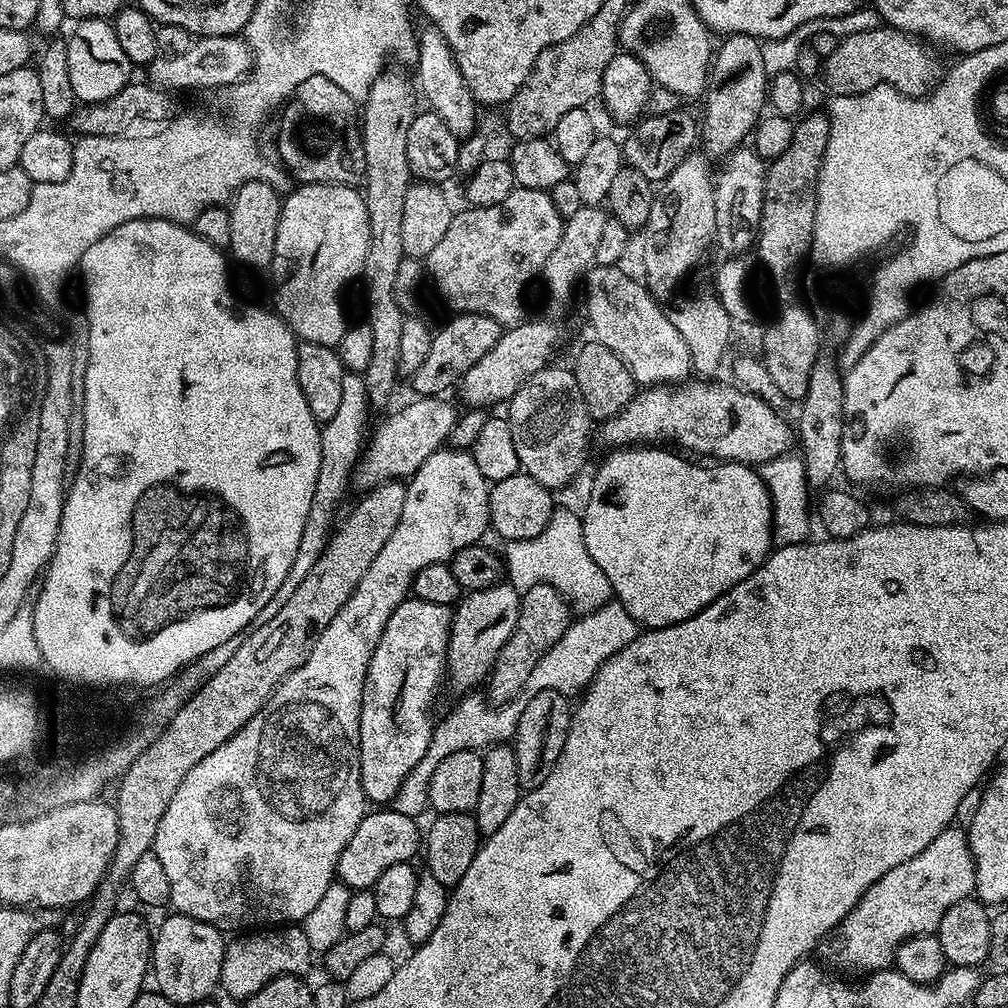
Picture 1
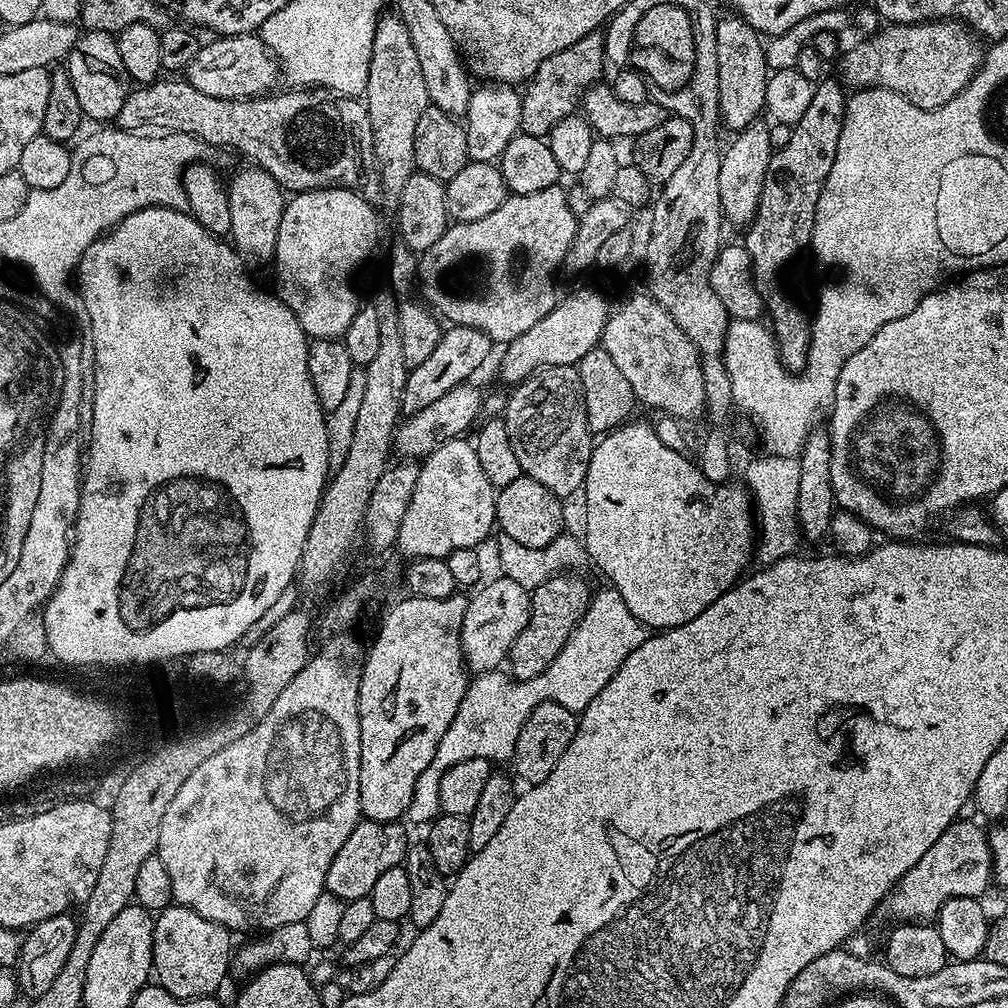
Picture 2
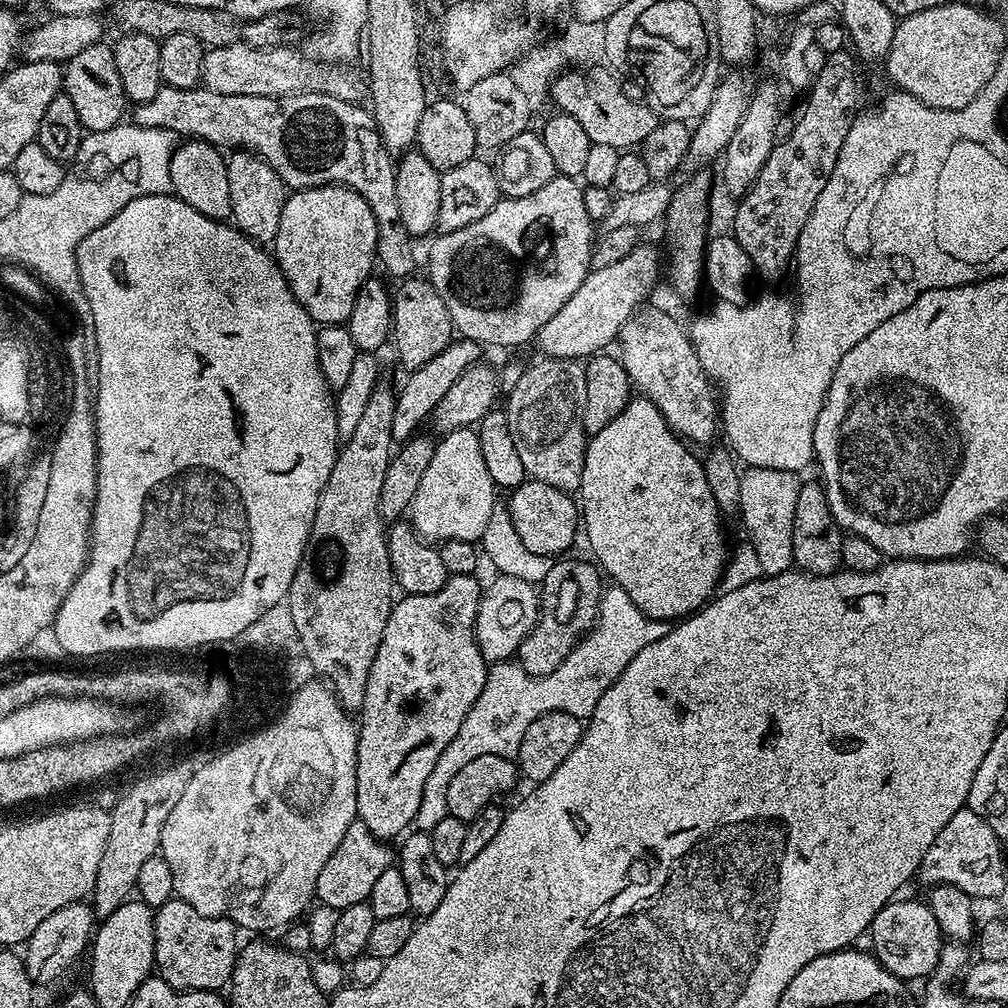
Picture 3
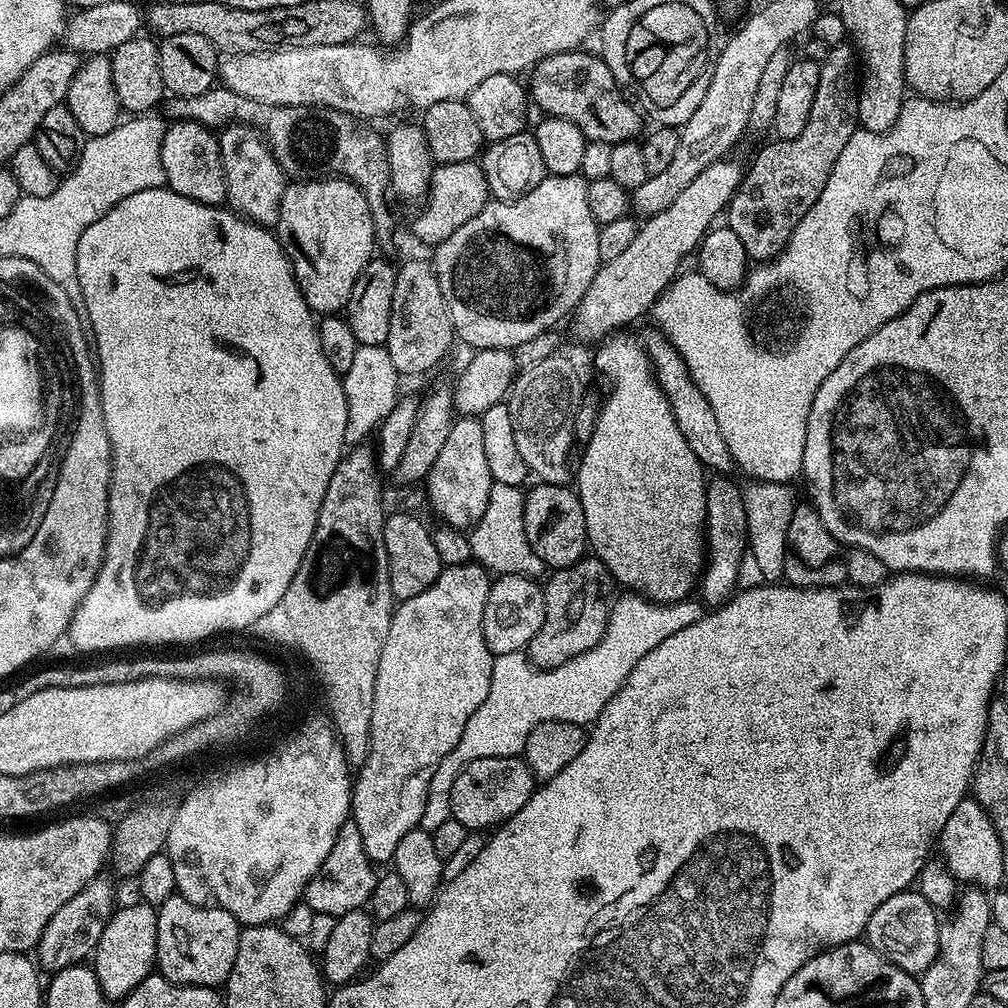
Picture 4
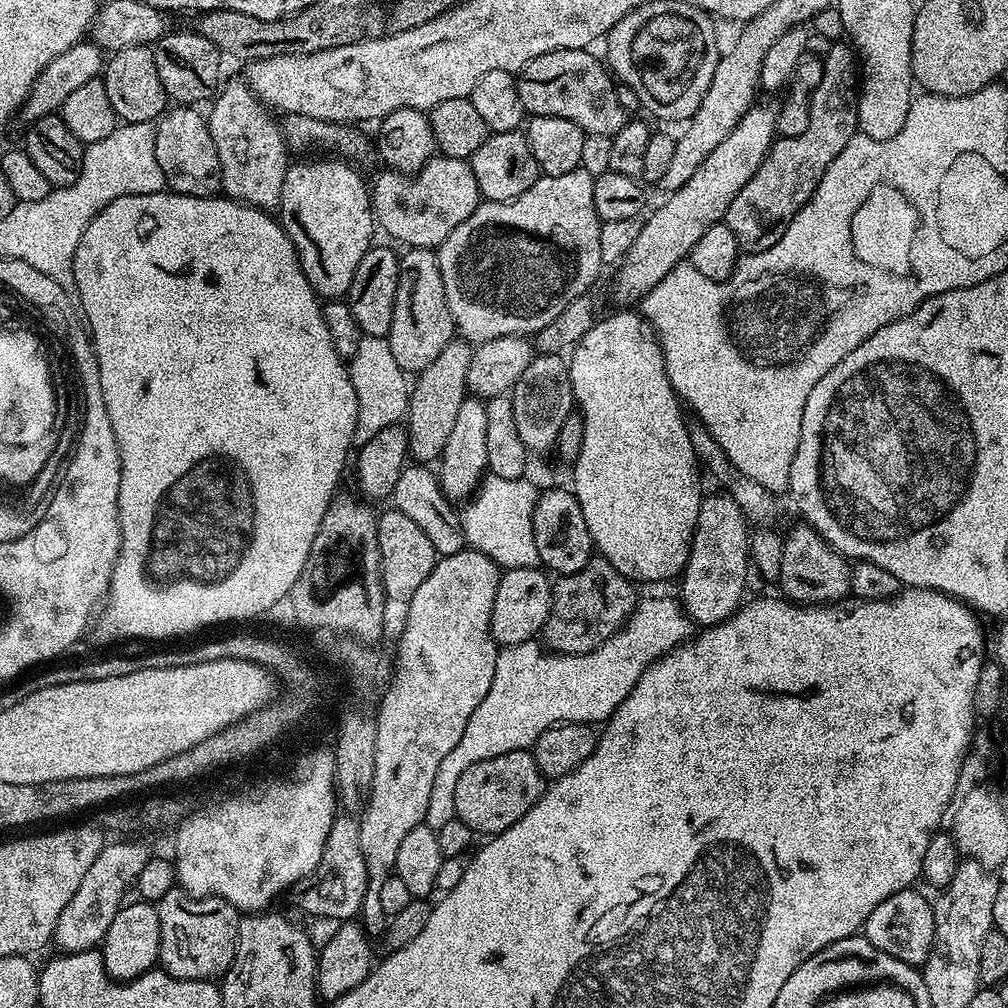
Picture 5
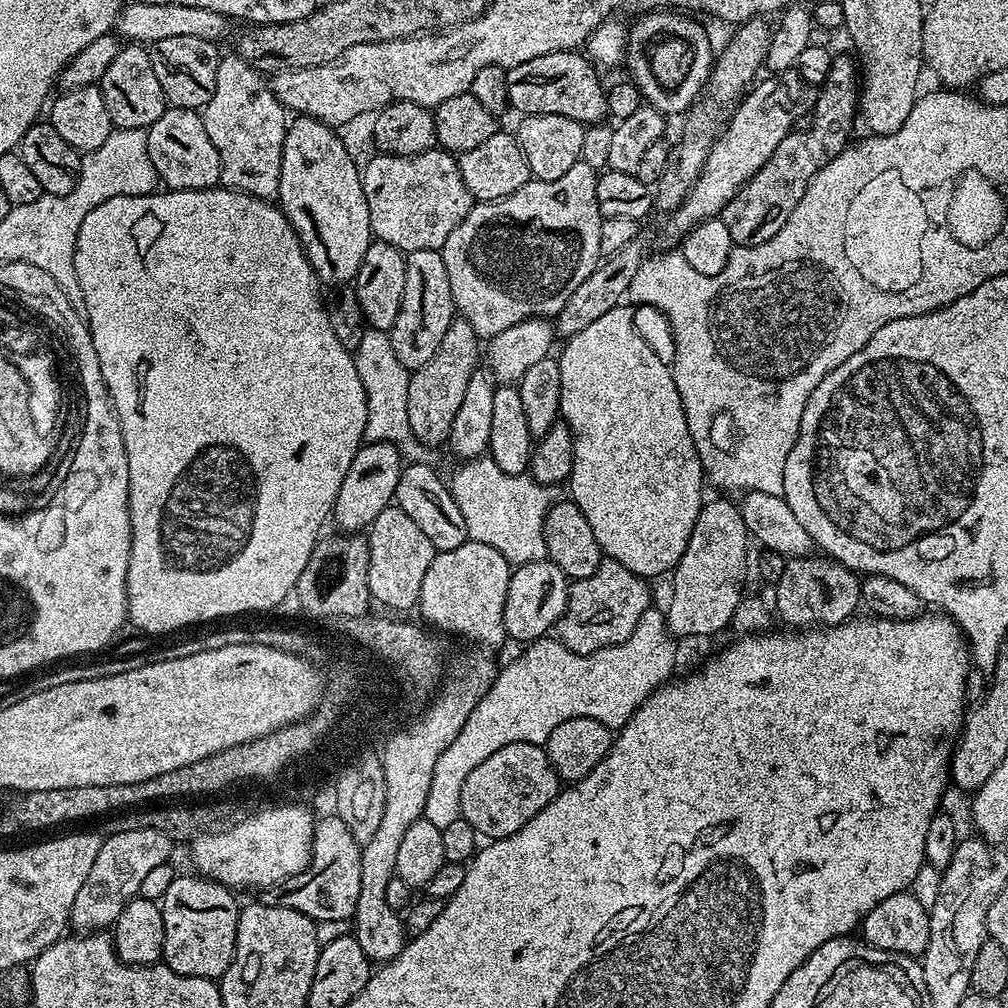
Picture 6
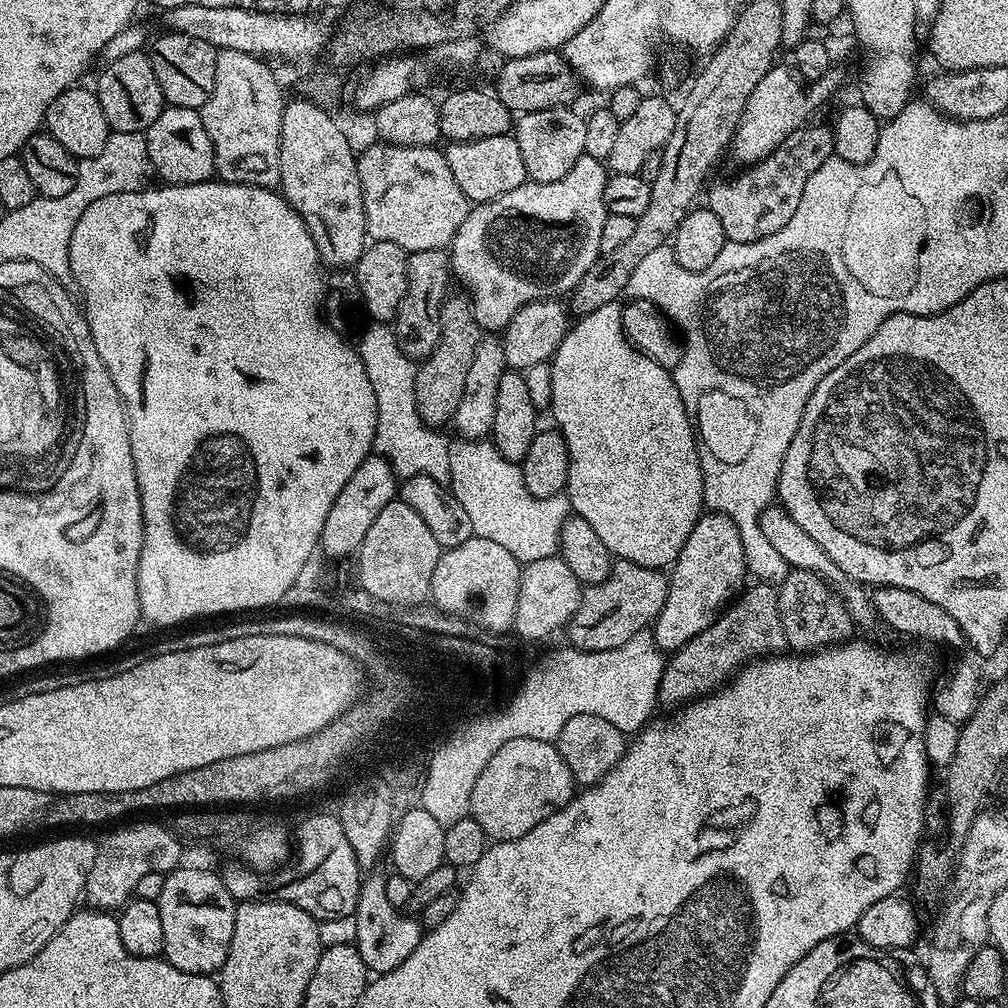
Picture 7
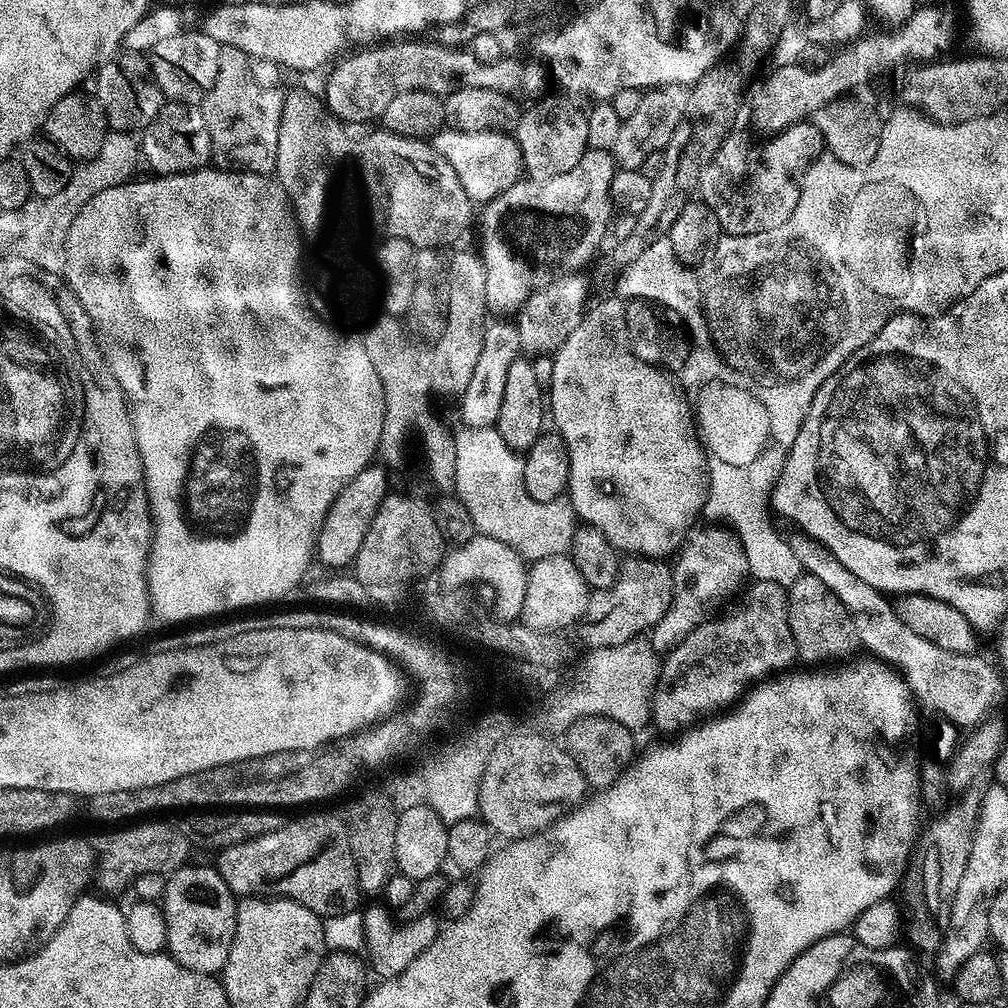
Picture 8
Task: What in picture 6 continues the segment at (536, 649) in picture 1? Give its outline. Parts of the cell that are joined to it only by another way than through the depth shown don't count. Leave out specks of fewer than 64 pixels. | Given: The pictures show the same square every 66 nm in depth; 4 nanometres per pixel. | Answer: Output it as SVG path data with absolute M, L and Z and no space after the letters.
M601 559L598 570L594 570L590 578L569 583L566 610L556 623L555 635L560 643L580 656L625 642L638 625L638 618L653 607L654 600L648 584L645 577L634 574L634 570L626 570L622 562Z

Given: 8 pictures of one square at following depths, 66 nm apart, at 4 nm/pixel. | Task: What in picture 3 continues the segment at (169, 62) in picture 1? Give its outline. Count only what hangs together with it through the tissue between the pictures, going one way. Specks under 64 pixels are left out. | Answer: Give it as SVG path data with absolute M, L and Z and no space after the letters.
M237 42L221 48L210 48L204 54L203 87L214 90L218 94L258 94L259 96L290 96L294 92L325 92L339 100L353 102L365 95L366 84L356 72L351 72L348 66L329 66L324 62L317 62L307 55L299 56L295 47L286 48L255 48L243 42Z

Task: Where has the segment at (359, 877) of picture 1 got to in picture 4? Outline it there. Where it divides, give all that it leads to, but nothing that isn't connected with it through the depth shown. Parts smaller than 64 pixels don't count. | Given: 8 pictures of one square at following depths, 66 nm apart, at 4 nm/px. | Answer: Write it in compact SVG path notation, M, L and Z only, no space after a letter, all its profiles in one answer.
M349 818L338 830L338 838L330 849L330 854L326 854L326 862L322 862L312 881L304 887L303 903L308 903L313 913L321 912L334 917L364 908L372 899L377 875L377 869L362 844L362 834Z

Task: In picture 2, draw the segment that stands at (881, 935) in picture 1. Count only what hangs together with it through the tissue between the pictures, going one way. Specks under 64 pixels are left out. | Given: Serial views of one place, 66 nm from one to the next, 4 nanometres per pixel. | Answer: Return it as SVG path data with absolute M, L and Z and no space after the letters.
M958 818L914 862L910 870L899 880L884 897L882 901L882 912L892 919L892 922L928 922L931 921L941 910L947 900L959 896L983 897L988 884L992 879L992 851L988 845L988 832L980 829L972 820Z

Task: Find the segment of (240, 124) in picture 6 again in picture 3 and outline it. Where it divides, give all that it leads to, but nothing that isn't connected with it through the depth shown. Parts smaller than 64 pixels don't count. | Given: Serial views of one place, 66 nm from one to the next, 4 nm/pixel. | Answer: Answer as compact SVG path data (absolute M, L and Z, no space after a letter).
M236 150L227 157L227 161L232 203L231 223L257 244L271 245L278 234L278 222L282 222L282 206L288 200L289 189L285 188L282 178L278 178L272 167L254 152Z

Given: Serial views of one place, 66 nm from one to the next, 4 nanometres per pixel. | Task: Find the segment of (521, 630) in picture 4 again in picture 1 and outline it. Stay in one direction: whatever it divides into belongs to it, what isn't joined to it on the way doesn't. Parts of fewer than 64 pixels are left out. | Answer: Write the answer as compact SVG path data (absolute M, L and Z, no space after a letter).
M497 582L489 588L468 592L455 605L452 614L452 629L448 635L448 655L446 657L446 680L460 691L468 694L475 684L487 681L502 646L514 634L518 622L521 593L507 582Z

